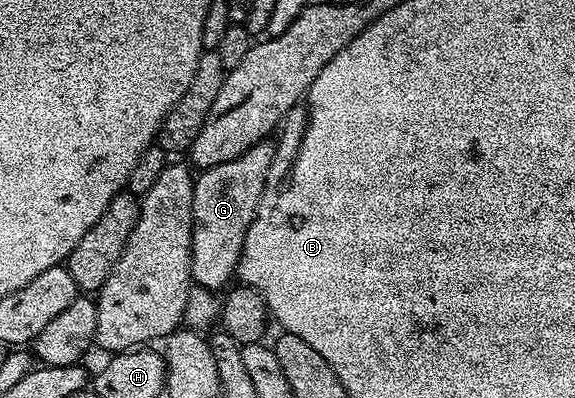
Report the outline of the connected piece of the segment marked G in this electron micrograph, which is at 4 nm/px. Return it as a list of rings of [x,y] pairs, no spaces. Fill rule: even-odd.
[[[265,140],[242,152],[242,156],[226,160],[221,166],[200,170],[195,175],[192,184],[192,280],[197,287],[220,292],[233,281],[240,255],[244,253],[246,232],[258,212],[275,155],[276,142]]]

